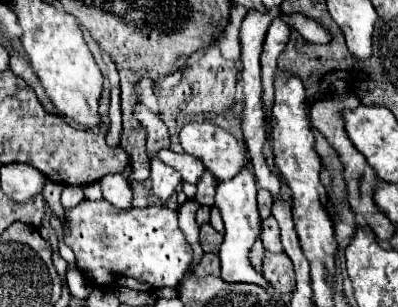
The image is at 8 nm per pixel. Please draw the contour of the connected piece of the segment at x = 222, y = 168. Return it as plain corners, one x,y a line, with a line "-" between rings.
209,122
185,124
181,128
179,142
183,150
197,156
205,170
209,170
217,180
233,178
245,162
245,150
235,136

